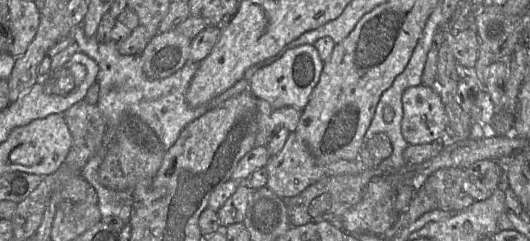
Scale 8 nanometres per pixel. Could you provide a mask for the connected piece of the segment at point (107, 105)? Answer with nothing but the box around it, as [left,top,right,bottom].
[70,25,250,223]

